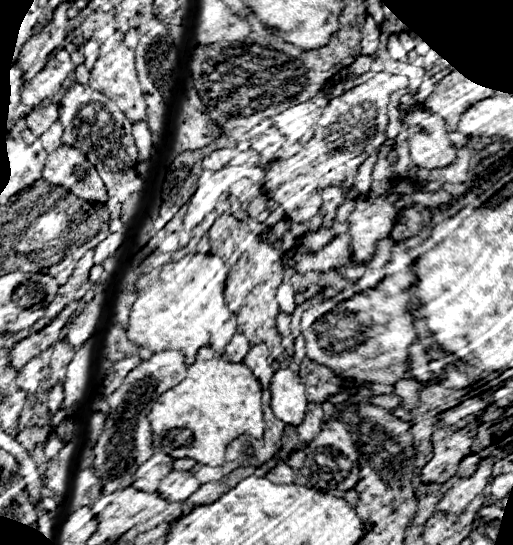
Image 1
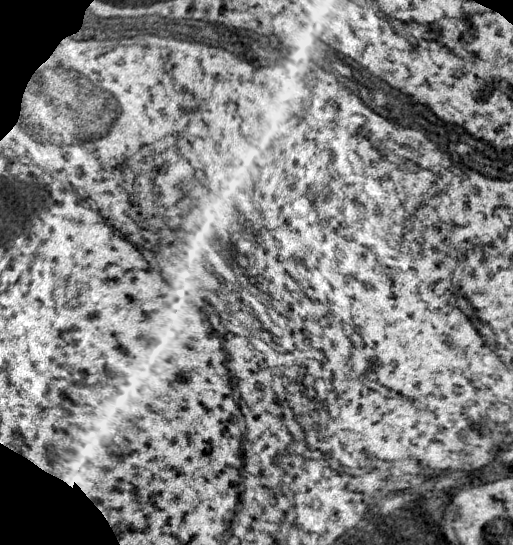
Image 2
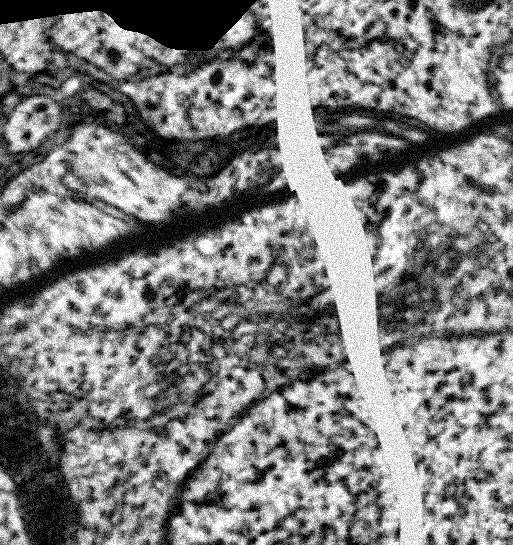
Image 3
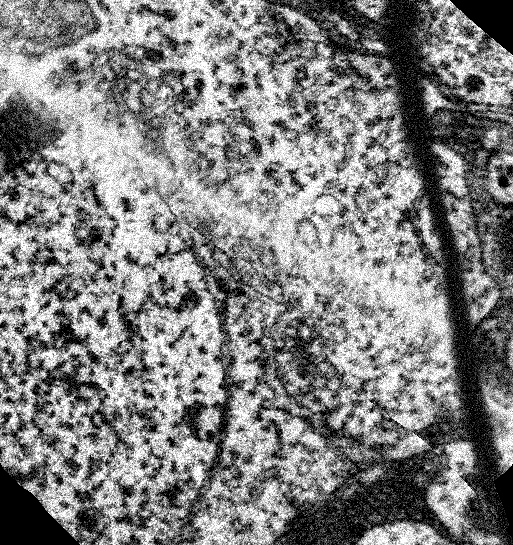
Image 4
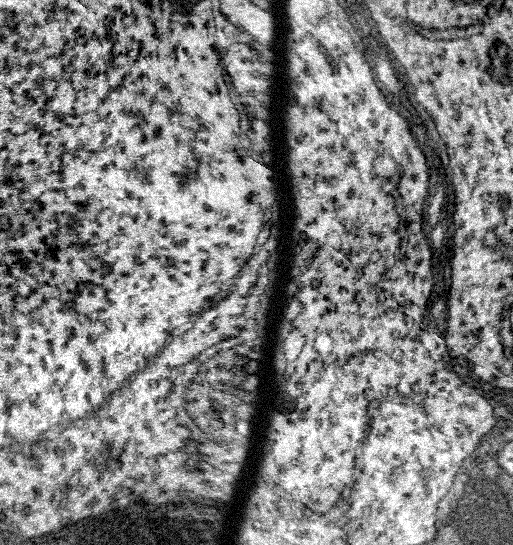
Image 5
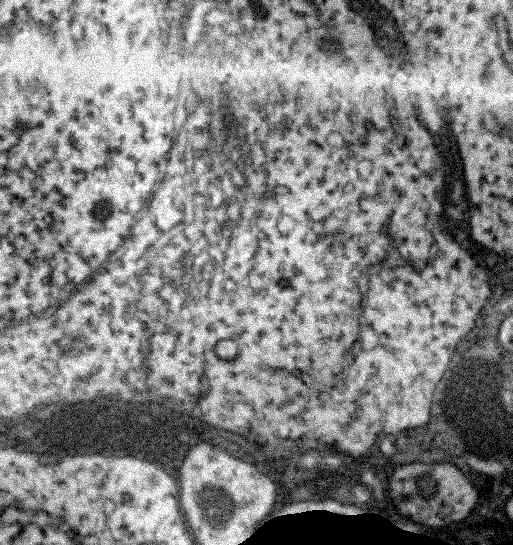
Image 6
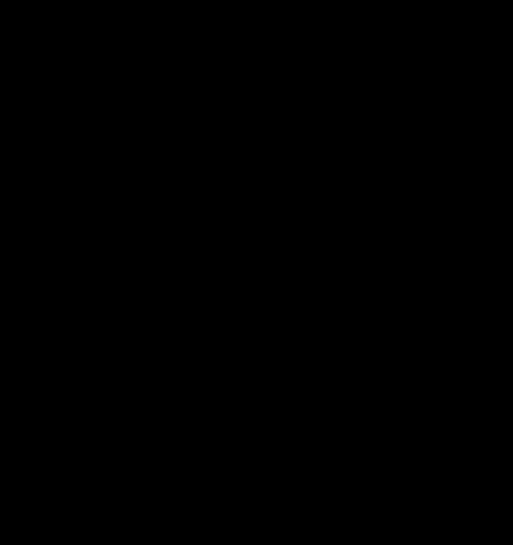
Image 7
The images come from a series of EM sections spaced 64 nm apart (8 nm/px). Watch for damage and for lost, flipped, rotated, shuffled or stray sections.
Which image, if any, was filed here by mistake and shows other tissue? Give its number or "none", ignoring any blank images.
1

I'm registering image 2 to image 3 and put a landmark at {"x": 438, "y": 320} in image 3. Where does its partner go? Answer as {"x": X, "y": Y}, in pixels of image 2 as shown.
{"x": 149, "y": 236}

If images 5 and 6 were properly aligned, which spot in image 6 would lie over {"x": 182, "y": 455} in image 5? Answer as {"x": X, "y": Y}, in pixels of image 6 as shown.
{"x": 143, "y": 351}

